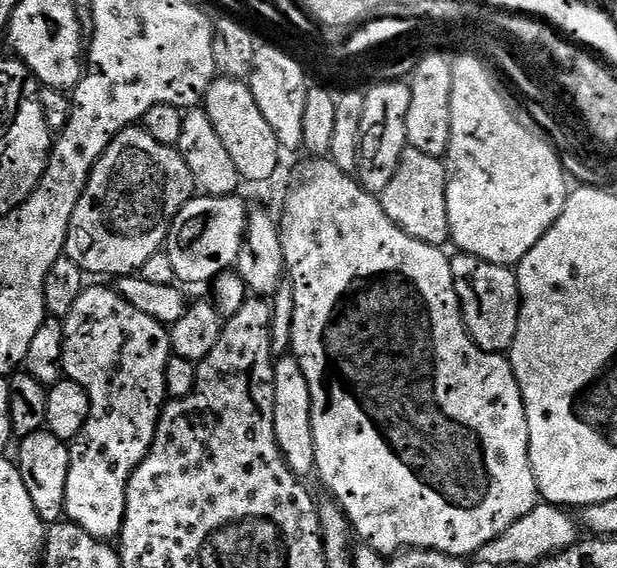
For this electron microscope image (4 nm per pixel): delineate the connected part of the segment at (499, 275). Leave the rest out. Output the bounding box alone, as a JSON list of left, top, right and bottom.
[451,252,521,354]

